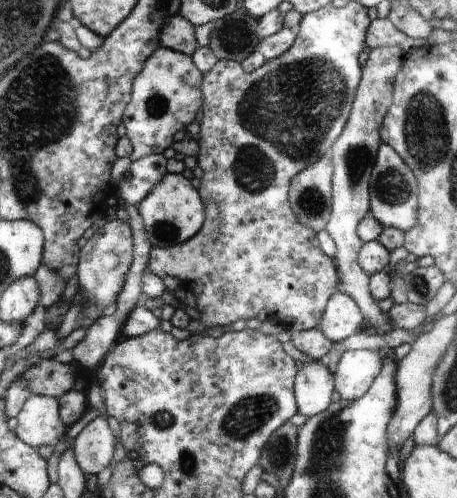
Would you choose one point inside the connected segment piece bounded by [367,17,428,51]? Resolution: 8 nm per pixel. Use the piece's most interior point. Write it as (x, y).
(383, 34)

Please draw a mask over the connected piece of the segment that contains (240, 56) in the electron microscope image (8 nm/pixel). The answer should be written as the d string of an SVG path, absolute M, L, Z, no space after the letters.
M245 8L228 15L214 24L212 50L219 60L241 61L257 50L260 37L257 33L259 19L252 17Z

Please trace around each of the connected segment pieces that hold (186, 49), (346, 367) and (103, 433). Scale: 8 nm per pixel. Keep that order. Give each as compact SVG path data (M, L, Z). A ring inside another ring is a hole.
M183 14L170 18L164 27L161 44L189 55L193 55L200 47L197 26Z
M356 349L346 351L340 356L340 360L336 362L336 368L334 368L332 374L334 376L335 391L340 394L341 402L358 401L360 397L367 393L367 390L377 380L385 365L382 364L382 358L380 358L381 352L382 350Z
M107 416L93 420L74 441L76 456L87 475L98 475L114 462L119 437L112 432Z

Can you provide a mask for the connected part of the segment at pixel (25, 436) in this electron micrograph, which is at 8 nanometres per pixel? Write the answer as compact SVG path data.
M33 394L17 420L18 436L37 449L67 439L69 427L64 422L59 398Z

